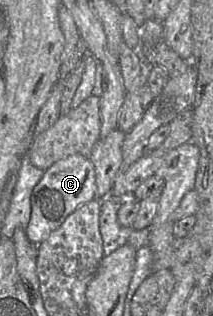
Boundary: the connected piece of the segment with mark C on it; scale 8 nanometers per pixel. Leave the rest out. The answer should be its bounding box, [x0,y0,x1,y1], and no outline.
[26,154,96,244]

